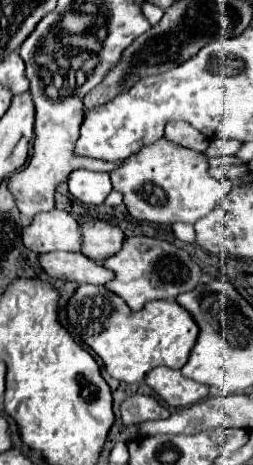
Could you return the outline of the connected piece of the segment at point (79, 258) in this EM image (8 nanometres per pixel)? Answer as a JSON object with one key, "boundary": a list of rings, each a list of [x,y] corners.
{"boundary":[[[50,252],[40,256],[44,272],[52,278],[64,278],[80,284],[104,286],[114,278],[114,272],[100,262],[90,260],[82,252]]]}

